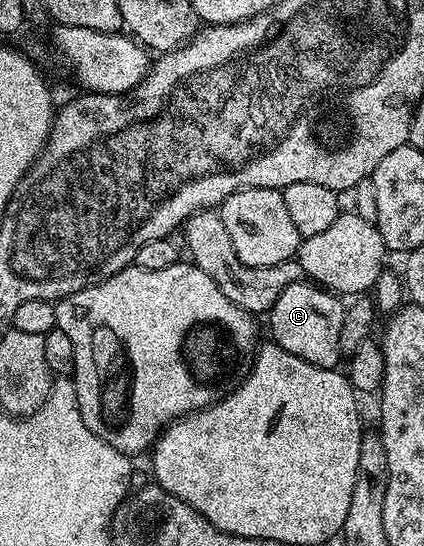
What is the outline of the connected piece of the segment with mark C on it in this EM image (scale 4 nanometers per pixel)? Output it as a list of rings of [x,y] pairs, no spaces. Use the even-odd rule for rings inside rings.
[[[307,280],[294,282],[289,284],[289,288],[285,288],[285,292],[281,292],[281,296],[277,296],[269,312],[270,337],[278,346],[285,348],[285,352],[293,352],[293,356],[301,356],[301,360],[309,360],[309,364],[334,370],[344,357],[341,348],[341,320],[344,309],[344,303],[322,286]]]

